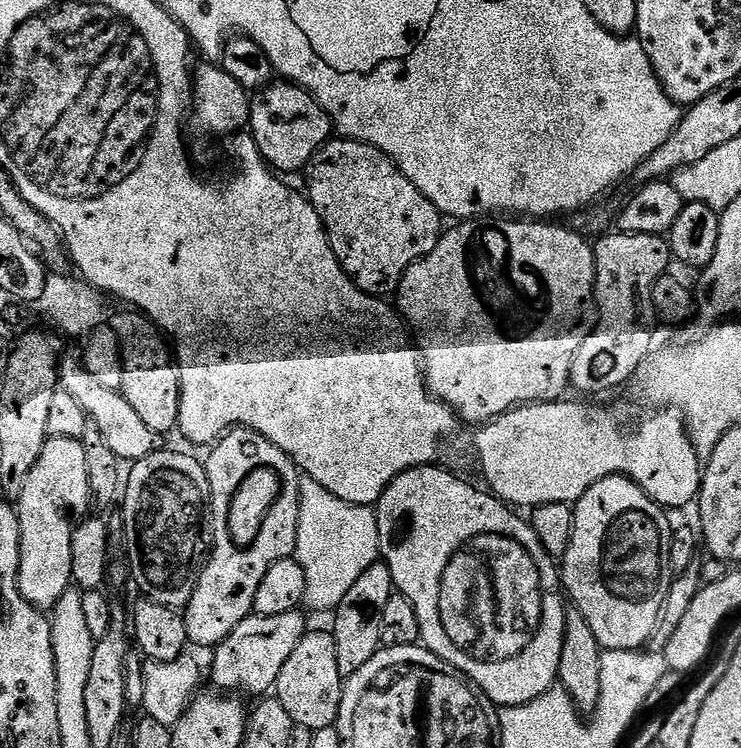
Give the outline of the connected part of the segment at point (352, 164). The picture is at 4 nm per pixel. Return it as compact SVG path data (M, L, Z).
M333 138L316 153L316 157L312 160L306 175L308 175L308 188L306 187L307 198L314 206L314 210L318 210L318 218L322 218L324 229L328 232L328 241L338 258L338 262L342 266L342 270L366 294L384 298L389 295L387 292L395 293L400 287L400 283L404 277L404 271L414 262L421 260L426 254L430 254L430 250L434 250L434 246L438 246L442 235L442 227L440 228L440 220L442 221L441 212L401 174L400 167L390 157L379 152L374 146L347 138Z

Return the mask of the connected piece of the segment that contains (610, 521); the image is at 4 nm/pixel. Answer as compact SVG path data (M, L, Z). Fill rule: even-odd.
M608 476L590 486L590 490L586 490L586 494L576 501L574 530L570 546L562 558L562 588L575 608L582 610L582 618L590 622L590 630L594 630L594 638L598 638L601 649L609 652L626 650L631 654L643 649L654 634L674 579L670 566L674 524L668 521L668 516L665 509L655 504L627 476Z

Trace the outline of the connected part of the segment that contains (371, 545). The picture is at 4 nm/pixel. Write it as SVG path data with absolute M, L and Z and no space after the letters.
M304 476L300 482L300 521L294 556L306 570L307 607L320 612L327 608L334 610L346 598L346 590L362 578L362 570L381 559L375 511L368 506L342 502L326 486L318 486L314 478Z

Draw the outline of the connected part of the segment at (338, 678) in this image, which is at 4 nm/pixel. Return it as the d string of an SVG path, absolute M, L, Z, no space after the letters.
M309 631L294 646L294 654L286 658L286 666L282 666L282 674L278 674L274 689L275 699L286 706L286 714L290 714L293 725L297 728L309 728L317 732L323 728L331 728L340 713L340 703L344 693L345 677L338 670L338 650L331 631Z

